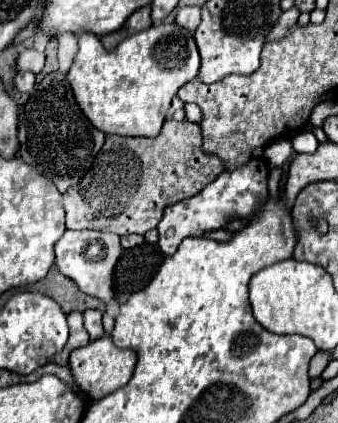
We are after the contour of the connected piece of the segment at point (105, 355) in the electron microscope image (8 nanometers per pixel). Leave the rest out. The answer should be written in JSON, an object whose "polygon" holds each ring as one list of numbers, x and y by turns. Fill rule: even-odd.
{"polygon":[[103,335,91,341,89,345,75,349,69,359,73,379,77,381,81,391,85,391,91,399,103,399,105,395,113,393,117,387,123,387,131,379,135,363,137,363,137,353,133,349,115,347,109,335]]}

